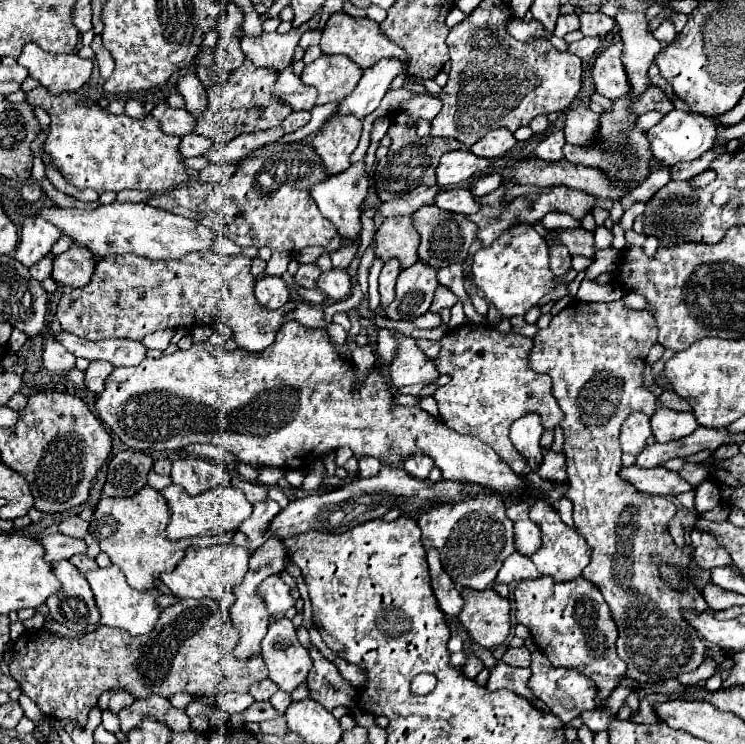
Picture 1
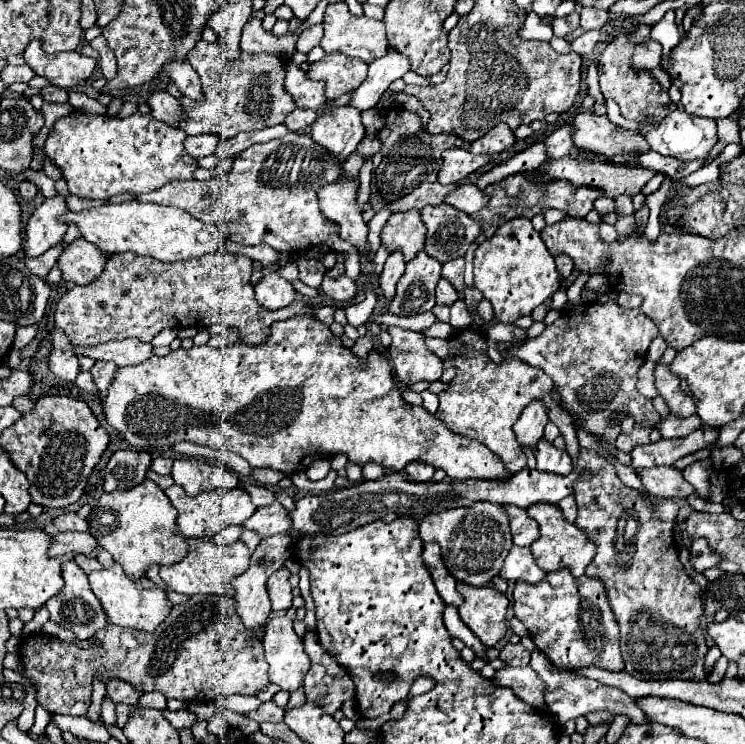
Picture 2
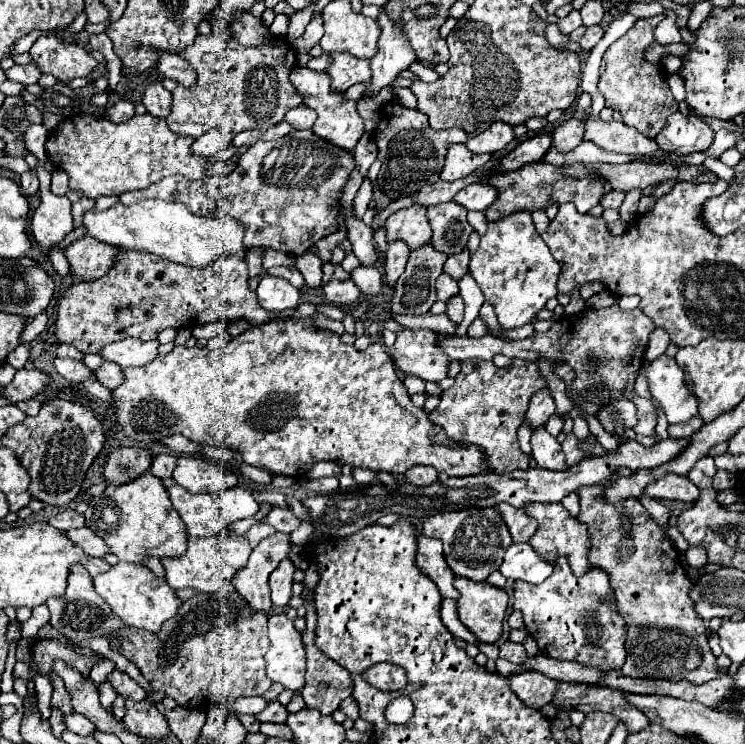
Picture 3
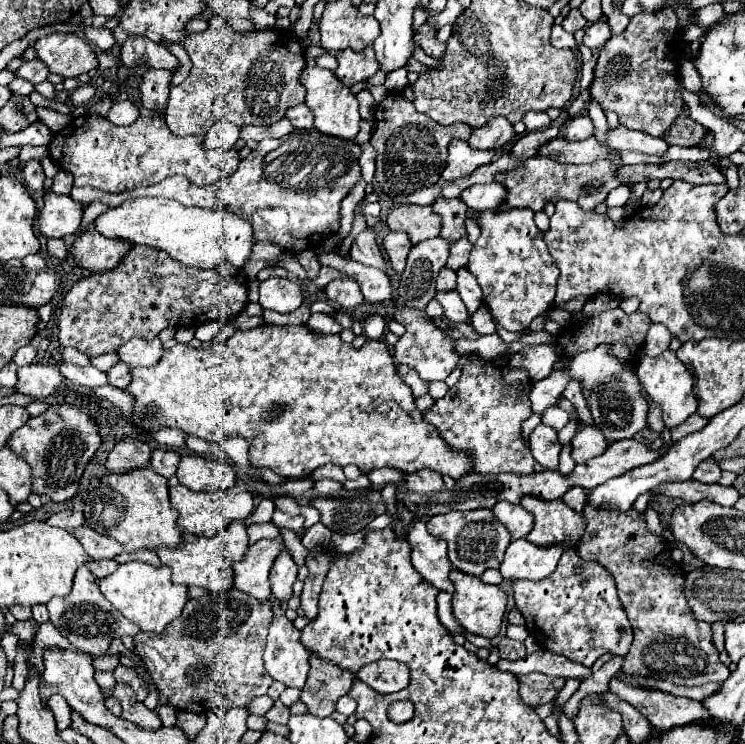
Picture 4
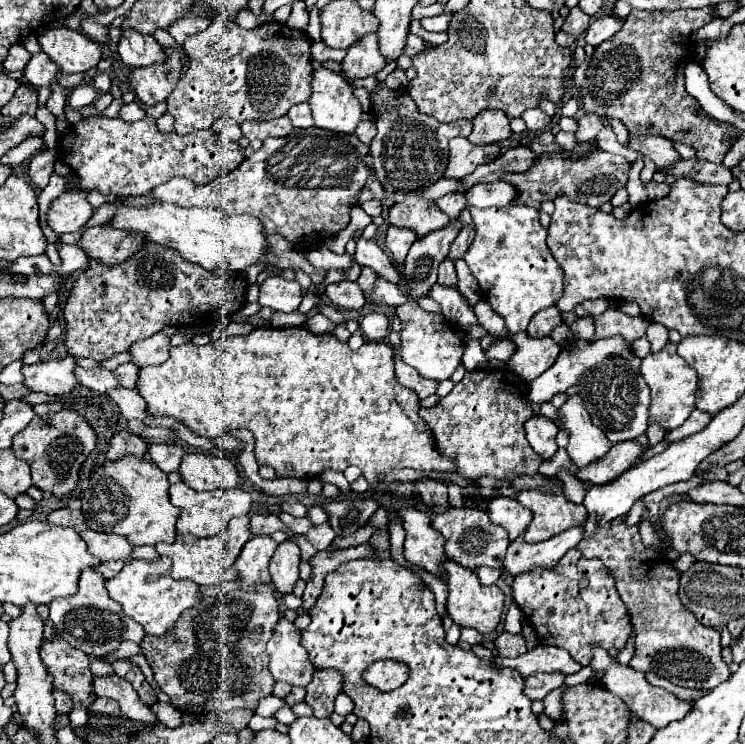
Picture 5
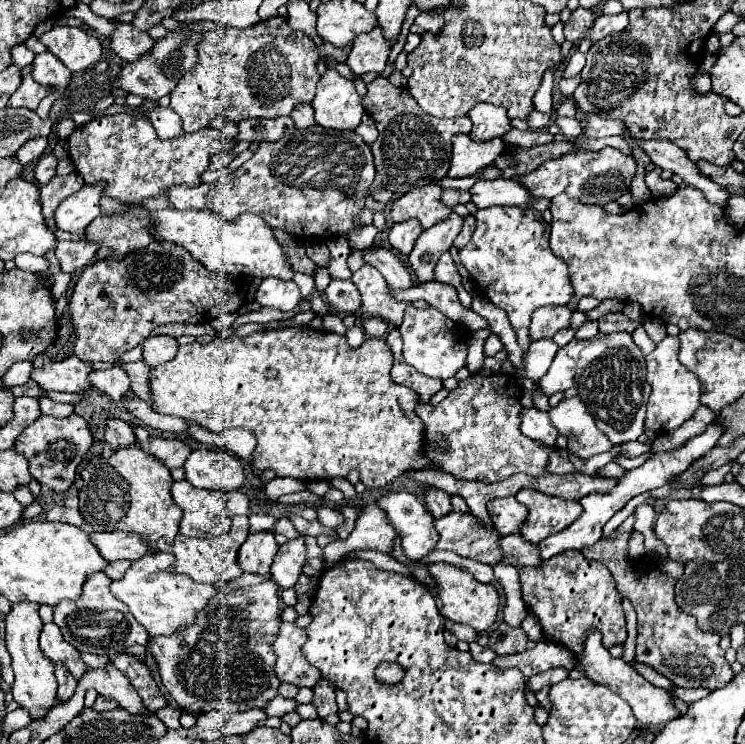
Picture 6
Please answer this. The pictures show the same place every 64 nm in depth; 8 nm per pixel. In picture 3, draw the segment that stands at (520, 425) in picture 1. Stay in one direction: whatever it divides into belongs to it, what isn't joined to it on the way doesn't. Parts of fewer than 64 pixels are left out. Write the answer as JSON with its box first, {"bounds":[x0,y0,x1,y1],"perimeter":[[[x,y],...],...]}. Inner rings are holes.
{"bounds":[526,386,556,428],"perimeter":[[[546,386],[542,388],[540,392],[536,392],[532,398],[530,398],[530,408],[526,412],[526,422],[532,426],[532,428],[538,428],[538,426],[544,426],[546,420],[556,412],[556,406],[554,406],[554,398],[552,398],[552,390]]]}

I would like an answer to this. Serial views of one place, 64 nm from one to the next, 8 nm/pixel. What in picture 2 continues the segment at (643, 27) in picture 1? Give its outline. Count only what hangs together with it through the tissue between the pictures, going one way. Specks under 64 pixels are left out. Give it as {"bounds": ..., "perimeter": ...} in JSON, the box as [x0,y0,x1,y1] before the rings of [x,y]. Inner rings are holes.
{"bounds":[632,40,662,70],"perimeter":[[[648,40],[636,48],[636,52],[632,56],[632,66],[636,70],[640,70],[640,68],[652,70],[652,68],[660,66],[660,58],[662,58],[662,46],[654,40]]]}

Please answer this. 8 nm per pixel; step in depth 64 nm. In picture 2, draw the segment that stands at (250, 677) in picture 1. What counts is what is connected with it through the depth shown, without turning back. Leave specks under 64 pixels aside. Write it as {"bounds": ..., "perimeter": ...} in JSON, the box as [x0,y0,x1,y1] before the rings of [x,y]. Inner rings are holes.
{"bounds":[18,596,270,716],"perimeter":[[[190,596],[184,604],[174,606],[154,632],[112,624],[94,636],[100,646],[86,650],[40,632],[20,640],[18,656],[24,662],[26,676],[38,688],[38,702],[50,714],[82,716],[90,706],[92,678],[96,674],[102,674],[102,680],[116,676],[128,680],[142,692],[160,690],[166,698],[196,704],[214,702],[232,694],[256,694],[270,680],[262,646],[264,632],[258,632],[258,638],[250,634],[236,612],[236,598]]]}

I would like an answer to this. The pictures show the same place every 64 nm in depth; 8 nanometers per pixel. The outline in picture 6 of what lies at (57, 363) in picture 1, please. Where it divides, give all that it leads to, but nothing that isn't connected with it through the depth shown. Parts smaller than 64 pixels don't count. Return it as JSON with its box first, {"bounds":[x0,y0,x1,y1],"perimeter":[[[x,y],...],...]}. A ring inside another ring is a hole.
{"bounds":[90,366,130,400],"perimeter":[[[118,366],[106,368],[106,370],[96,370],[96,372],[92,372],[90,380],[92,380],[94,388],[108,394],[112,400],[120,400],[122,396],[126,396],[126,392],[130,392],[130,376]]]}

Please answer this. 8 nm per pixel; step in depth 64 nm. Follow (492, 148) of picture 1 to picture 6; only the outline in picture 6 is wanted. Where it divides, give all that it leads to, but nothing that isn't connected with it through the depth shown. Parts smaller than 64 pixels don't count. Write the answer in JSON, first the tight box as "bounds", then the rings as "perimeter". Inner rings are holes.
{"bounds":[468,102,510,142],"perimeter":[[[478,102],[474,108],[470,108],[468,116],[474,124],[470,138],[476,142],[486,142],[496,136],[504,136],[504,132],[508,132],[510,128],[506,110],[488,102]]]}

